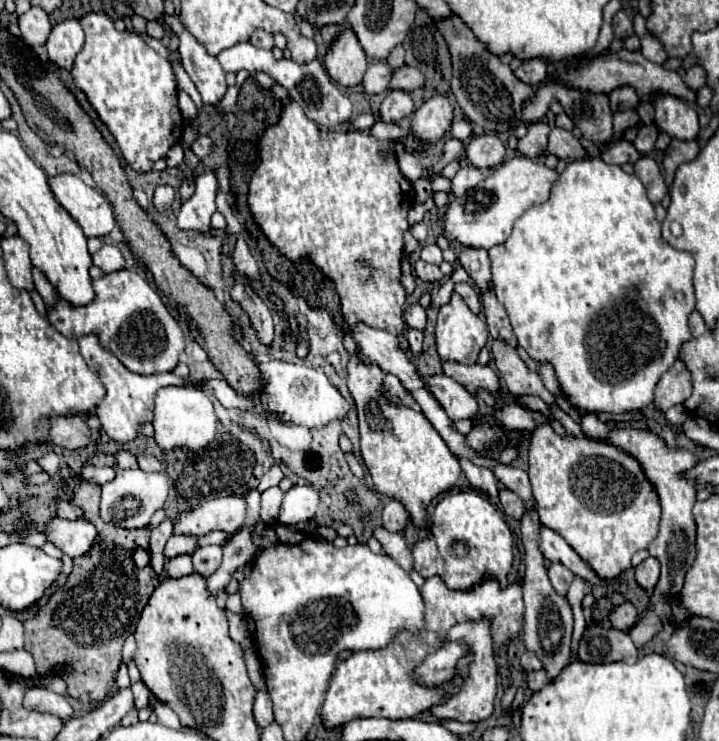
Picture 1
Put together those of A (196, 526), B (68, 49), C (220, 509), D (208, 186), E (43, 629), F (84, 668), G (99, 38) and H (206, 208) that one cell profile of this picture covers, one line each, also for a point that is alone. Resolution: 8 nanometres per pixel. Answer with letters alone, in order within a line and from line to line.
A C
B
D H
E F
G

